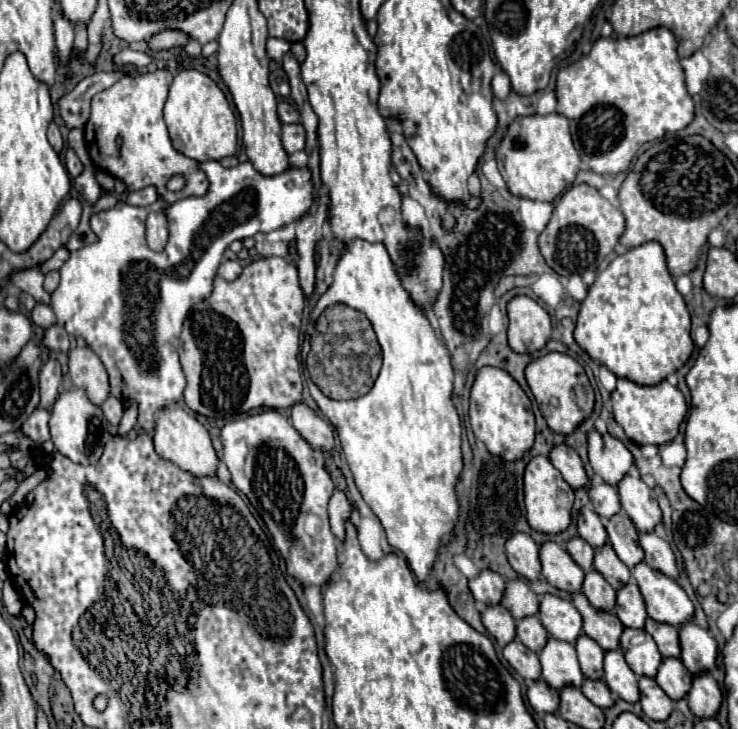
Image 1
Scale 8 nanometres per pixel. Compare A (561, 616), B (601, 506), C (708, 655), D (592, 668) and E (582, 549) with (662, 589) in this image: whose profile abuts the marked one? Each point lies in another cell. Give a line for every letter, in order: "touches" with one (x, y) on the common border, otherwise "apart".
A: apart
B: apart
C: touches (684, 622)
D: apart
E: apart

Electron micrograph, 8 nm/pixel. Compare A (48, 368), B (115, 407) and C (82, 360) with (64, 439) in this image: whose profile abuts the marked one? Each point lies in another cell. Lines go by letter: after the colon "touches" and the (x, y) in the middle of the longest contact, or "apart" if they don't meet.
A: touches (56, 398)
B: touches (105, 417)
C: touches (86, 394)

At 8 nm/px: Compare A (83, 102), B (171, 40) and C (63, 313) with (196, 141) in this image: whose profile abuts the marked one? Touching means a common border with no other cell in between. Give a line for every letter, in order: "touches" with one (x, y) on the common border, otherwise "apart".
A: apart
B: apart
C: touches (208, 160)

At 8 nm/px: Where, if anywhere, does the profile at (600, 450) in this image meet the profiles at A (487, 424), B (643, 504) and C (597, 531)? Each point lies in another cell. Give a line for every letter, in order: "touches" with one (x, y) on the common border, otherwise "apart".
A: apart
B: touches (620, 479)
C: apart

